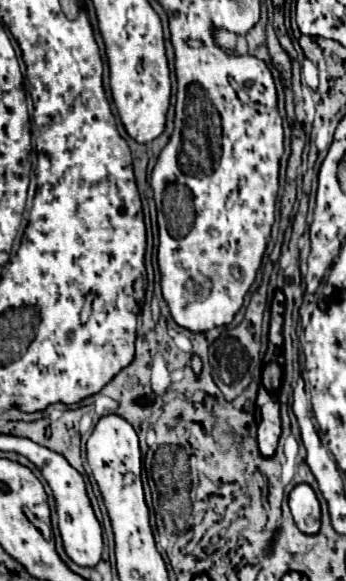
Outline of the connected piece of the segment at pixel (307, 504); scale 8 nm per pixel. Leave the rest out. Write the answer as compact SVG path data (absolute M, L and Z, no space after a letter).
M297 485L291 493L289 493L289 507L291 513L295 517L297 527L307 533L313 535L319 531L321 525L321 509L319 509L319 501L315 491L309 485Z

